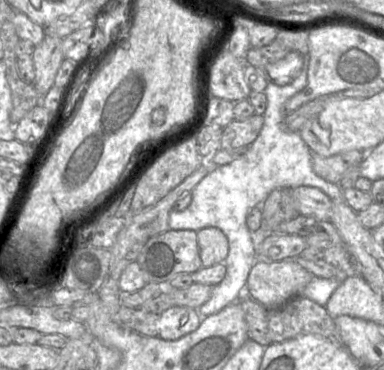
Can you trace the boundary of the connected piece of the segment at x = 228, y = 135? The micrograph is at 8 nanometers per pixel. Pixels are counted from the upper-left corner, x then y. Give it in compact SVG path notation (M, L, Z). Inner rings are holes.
M254 114L245 120L233 120L223 128L220 149L250 146L263 126L263 115Z

